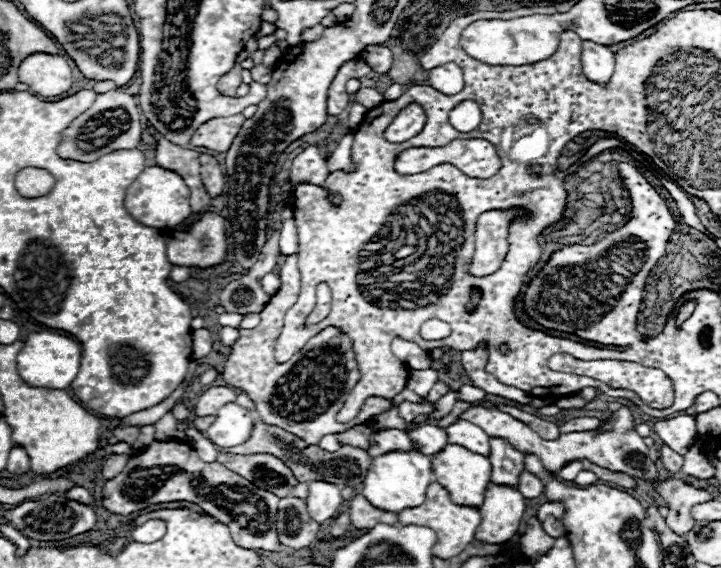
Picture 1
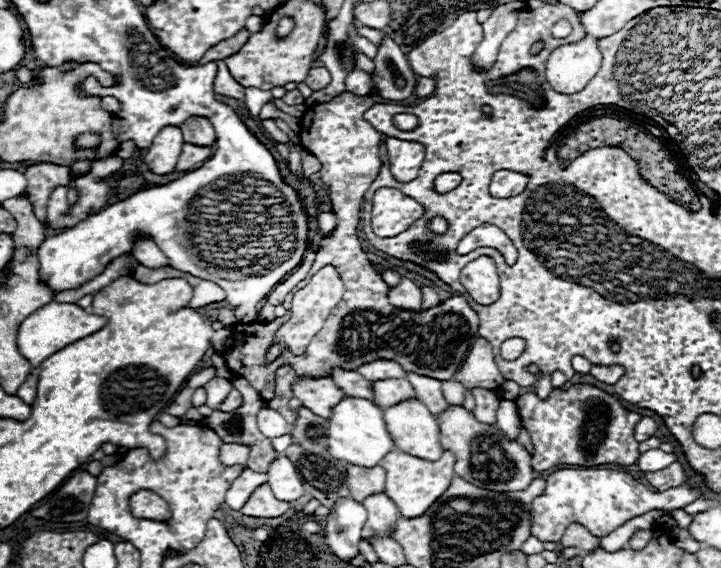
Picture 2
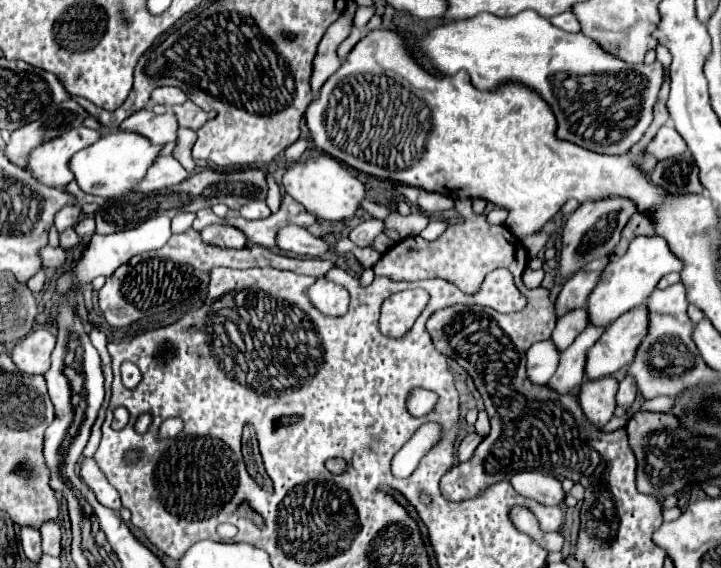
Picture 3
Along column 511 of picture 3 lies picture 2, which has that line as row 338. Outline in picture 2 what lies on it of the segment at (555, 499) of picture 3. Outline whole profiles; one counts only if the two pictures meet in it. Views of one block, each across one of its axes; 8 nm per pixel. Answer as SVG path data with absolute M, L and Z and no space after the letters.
M484 338L476 340L476 344L472 346L472 352L462 364L462 370L458 370L456 380L464 384L468 390L472 388L498 390L506 382L494 362L492 346Z

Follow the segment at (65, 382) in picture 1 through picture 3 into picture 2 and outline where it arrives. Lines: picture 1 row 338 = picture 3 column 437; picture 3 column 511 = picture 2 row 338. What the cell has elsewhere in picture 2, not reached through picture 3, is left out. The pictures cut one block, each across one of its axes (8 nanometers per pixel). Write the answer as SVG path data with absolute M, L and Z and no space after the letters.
M50 302L42 308L38 308L36 312L32 312L28 318L24 318L24 322L18 328L18 352L30 360L30 364L36 368L40 366L46 358L50 358L54 352L62 350L68 344L74 344L80 338L86 338L94 332L98 332L102 326L106 324L104 316L94 316L84 312L80 306L76 304L58 304L58 302Z

